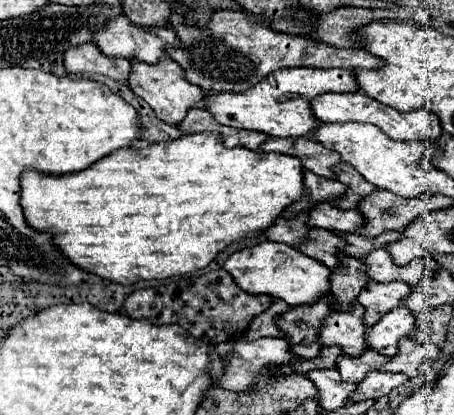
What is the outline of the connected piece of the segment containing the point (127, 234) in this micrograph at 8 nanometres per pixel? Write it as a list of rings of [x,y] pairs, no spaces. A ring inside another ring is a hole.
[[[194,133],[194,135],[184,135],[178,137],[176,141],[166,141],[166,143],[156,143],[150,145],[146,149],[120,149],[114,151],[112,155],[106,155],[104,159],[100,159],[96,165],[72,173],[72,175],[42,175],[38,171],[24,171],[22,173],[22,197],[20,197],[20,205],[24,209],[24,217],[28,221],[28,225],[32,225],[32,229],[36,231],[52,231],[54,235],[54,243],[58,243],[60,251],[64,251],[64,255],[78,267],[82,267],[84,271],[122,283],[122,285],[132,285],[136,281],[142,279],[168,279],[174,275],[186,275],[192,273],[196,269],[204,269],[222,249],[226,249],[232,243],[238,243],[242,239],[246,239],[252,233],[264,233],[266,227],[270,227],[280,213],[290,207],[294,201],[298,201],[302,195],[308,195],[308,191],[304,189],[302,183],[302,163],[296,157],[290,155],[280,155],[280,153],[262,153],[262,151],[252,151],[248,147],[224,147],[222,135],[218,133]]]

